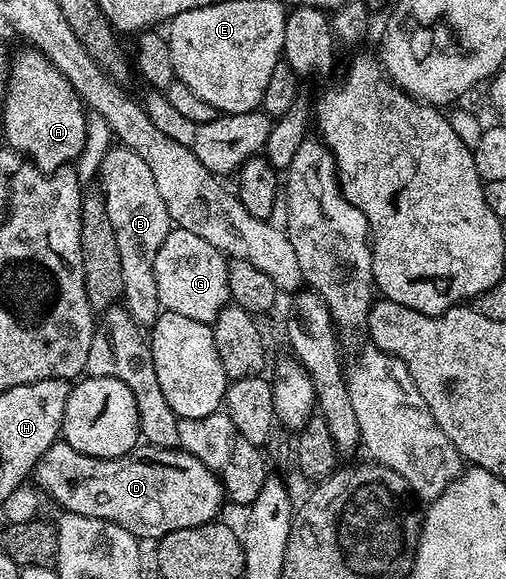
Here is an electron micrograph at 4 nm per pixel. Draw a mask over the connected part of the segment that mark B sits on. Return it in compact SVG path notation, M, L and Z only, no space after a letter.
M116 146L101 159L99 187L105 193L107 214L111 217L111 226L115 228L115 242L119 245L125 289L123 305L136 323L149 329L162 312L159 293L155 289L155 253L163 245L171 229L171 220L167 205L163 205L163 197L159 197L159 188L155 186L155 176L147 161L143 161L143 157L139 157L139 153L129 147Z

